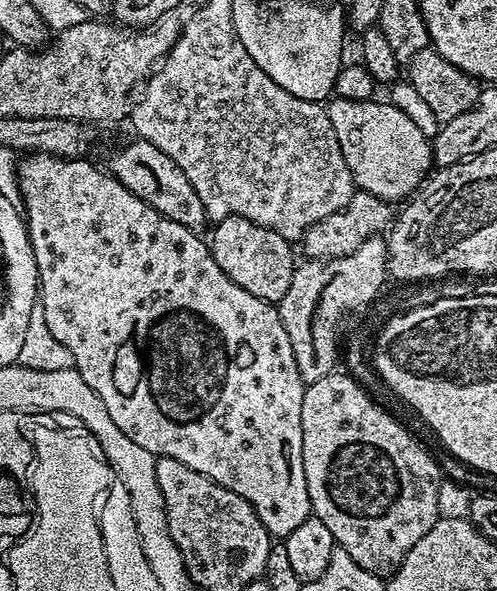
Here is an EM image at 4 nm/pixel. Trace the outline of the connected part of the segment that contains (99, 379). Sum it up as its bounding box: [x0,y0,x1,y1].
[17,152,311,539]

